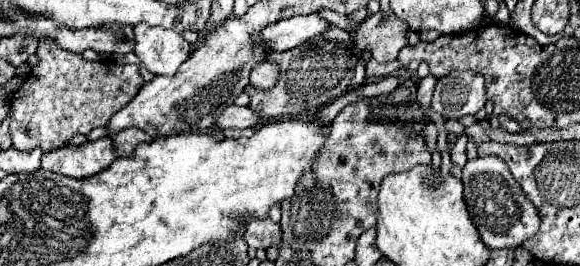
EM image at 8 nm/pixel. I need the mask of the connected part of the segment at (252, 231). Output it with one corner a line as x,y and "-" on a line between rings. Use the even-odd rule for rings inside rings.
267,217
267,223
261,223
257,219
253,219
257,225
247,225
247,231
245,231
245,241
249,247
253,249
269,249
271,245
279,245
281,243
281,225
271,221

